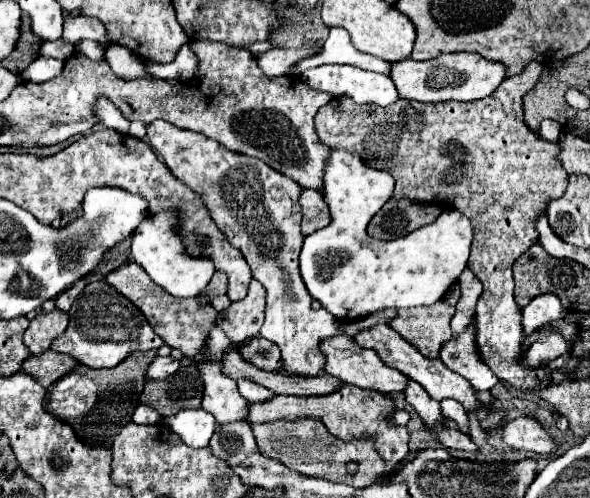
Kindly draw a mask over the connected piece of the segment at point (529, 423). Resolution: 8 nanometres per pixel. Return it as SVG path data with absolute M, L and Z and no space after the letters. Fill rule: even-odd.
M519 417L503 425L503 441L521 451L539 453L543 457L553 457L559 443L531 417Z

